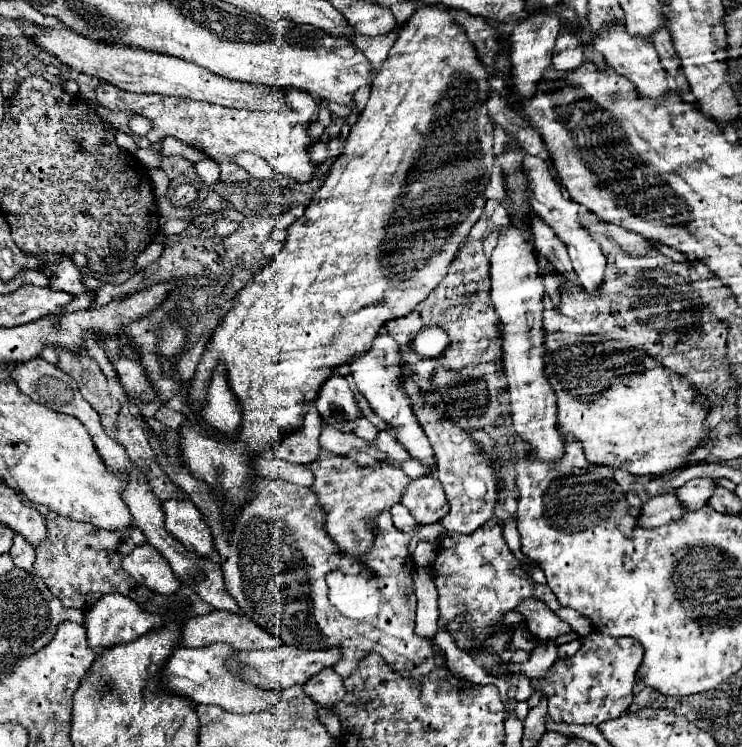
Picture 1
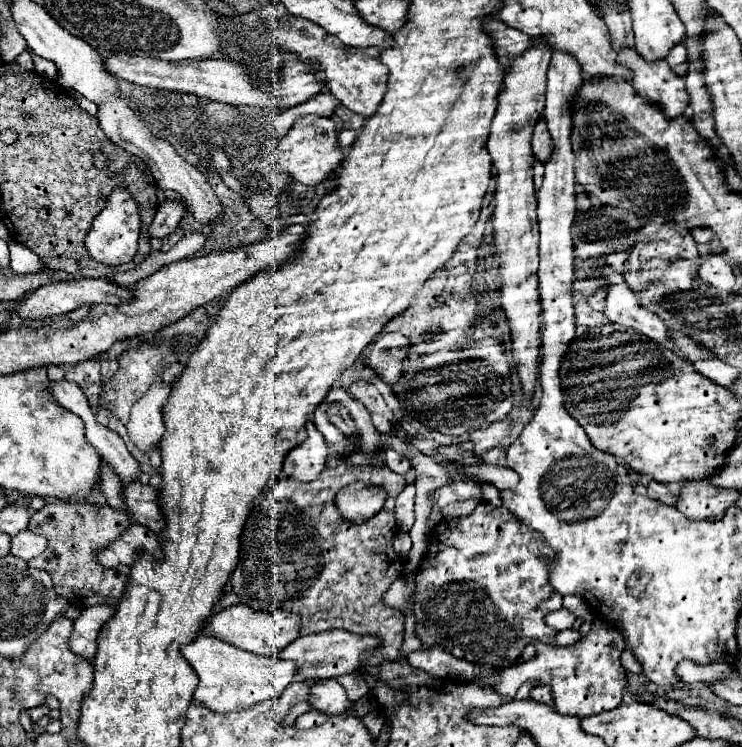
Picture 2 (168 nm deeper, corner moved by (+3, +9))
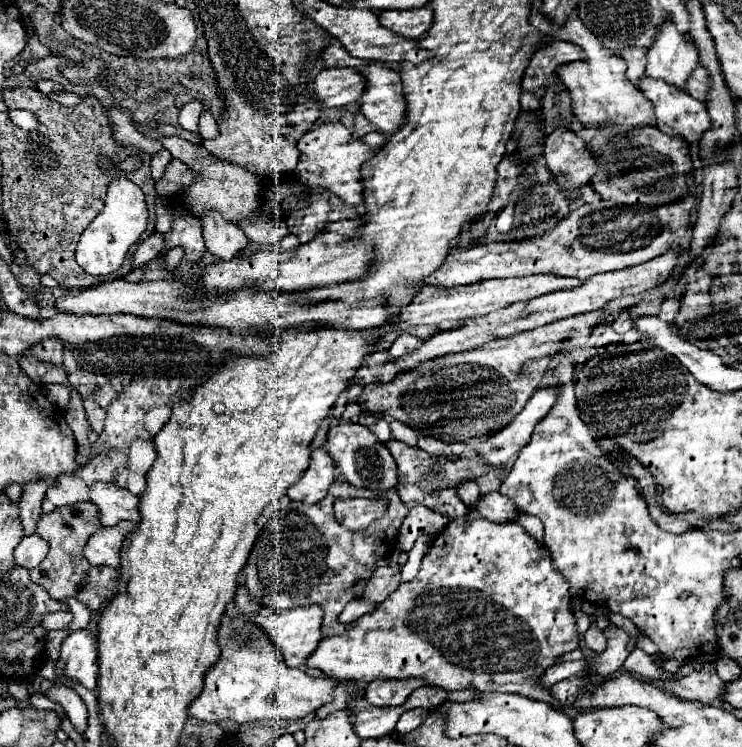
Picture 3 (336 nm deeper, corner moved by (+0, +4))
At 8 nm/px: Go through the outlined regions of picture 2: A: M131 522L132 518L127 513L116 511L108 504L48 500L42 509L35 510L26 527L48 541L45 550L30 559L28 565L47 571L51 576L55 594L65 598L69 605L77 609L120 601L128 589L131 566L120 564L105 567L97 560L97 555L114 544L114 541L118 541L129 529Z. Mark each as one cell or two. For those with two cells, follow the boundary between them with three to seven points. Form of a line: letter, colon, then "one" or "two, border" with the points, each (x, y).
A: one

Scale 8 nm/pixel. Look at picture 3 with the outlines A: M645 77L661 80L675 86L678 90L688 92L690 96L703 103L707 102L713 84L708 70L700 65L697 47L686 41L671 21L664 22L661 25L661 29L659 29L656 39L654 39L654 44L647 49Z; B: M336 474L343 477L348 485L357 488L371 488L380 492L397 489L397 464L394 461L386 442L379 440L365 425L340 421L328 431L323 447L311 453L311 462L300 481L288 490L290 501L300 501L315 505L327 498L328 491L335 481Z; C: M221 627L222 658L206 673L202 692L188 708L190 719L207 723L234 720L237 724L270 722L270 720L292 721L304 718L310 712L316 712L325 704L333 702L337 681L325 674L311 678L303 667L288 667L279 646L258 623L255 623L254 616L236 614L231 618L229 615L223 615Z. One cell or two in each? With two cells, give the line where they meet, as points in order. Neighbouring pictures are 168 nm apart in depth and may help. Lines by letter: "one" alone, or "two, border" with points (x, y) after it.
A: two, border (699, 65), (691, 72), (687, 79), (684, 86), (685, 90)
B: two, border (323, 447), (331, 458), (336, 468), (336, 473)
C: one

